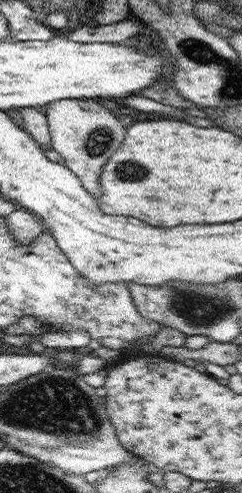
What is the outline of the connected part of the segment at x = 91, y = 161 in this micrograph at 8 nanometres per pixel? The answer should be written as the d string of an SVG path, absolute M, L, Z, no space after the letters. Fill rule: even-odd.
M95 98L53 101L47 104L45 116L51 137L49 148L64 157L63 164L80 178L84 190L98 201L102 195L100 173L108 158L120 147L126 133L122 125L126 123L122 123L122 117L116 116L115 112L104 107L102 101Z

